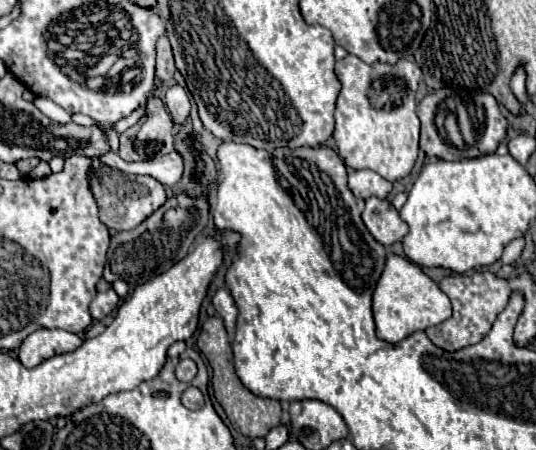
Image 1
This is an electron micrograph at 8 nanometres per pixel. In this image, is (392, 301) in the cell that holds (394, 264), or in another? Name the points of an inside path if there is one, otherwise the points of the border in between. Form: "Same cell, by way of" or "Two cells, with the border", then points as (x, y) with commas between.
Same cell, by way of (390, 284)

